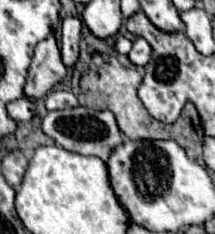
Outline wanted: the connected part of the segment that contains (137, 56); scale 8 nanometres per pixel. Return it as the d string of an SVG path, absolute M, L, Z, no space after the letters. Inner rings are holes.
M134 38L132 50L130 50L128 58L130 58L132 64L144 66L144 64L148 64L148 60L150 60L150 52L152 52L152 48L150 48L150 44L148 44L144 38Z

